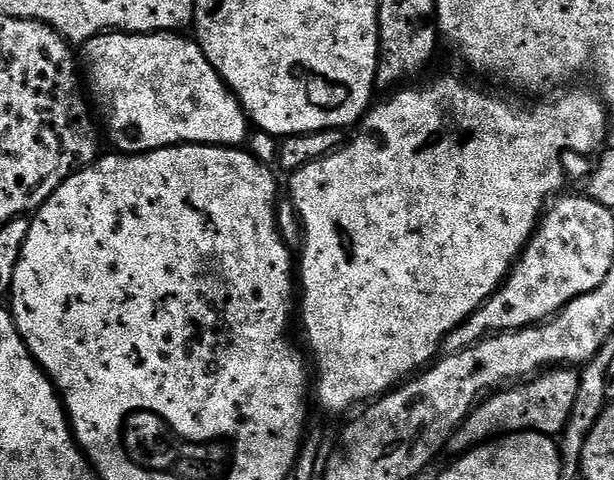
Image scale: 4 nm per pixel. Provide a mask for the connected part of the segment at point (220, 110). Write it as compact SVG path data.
M103 32L99 36L92 36L84 41L85 60L83 56L83 72L89 75L89 88L93 91L91 100L94 105L101 107L101 112L105 115L105 124L109 127L109 136L113 139L113 144L118 153L136 154L138 152L153 152L157 148L172 148L174 144L215 144L218 146L241 146L248 141L251 135L251 121L244 108L241 107L233 91L223 82L223 78L207 62L203 50L198 46L196 39L185 37L185 34L177 32Z

